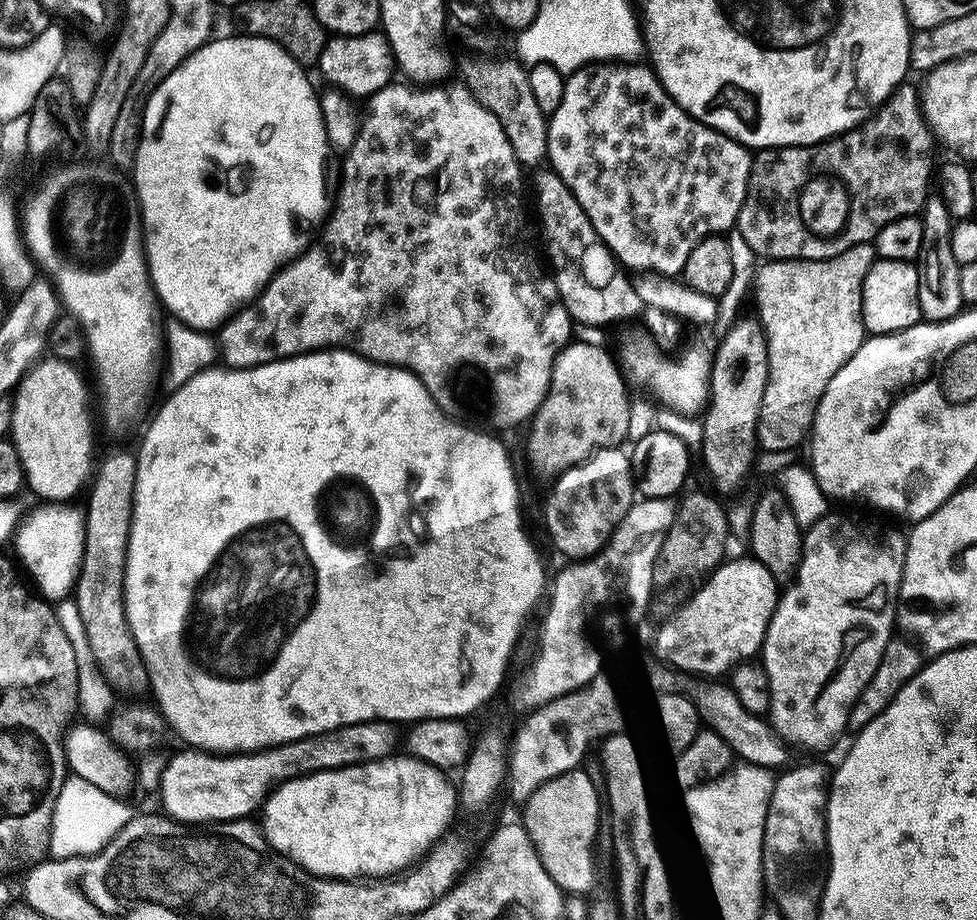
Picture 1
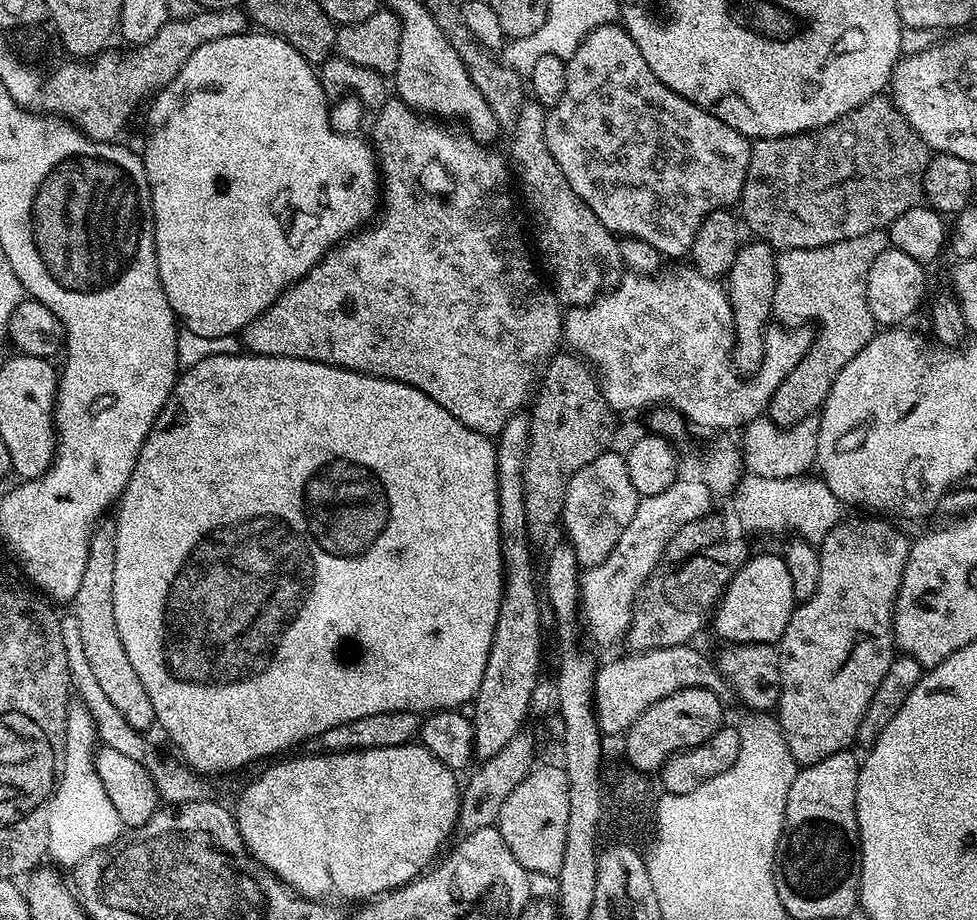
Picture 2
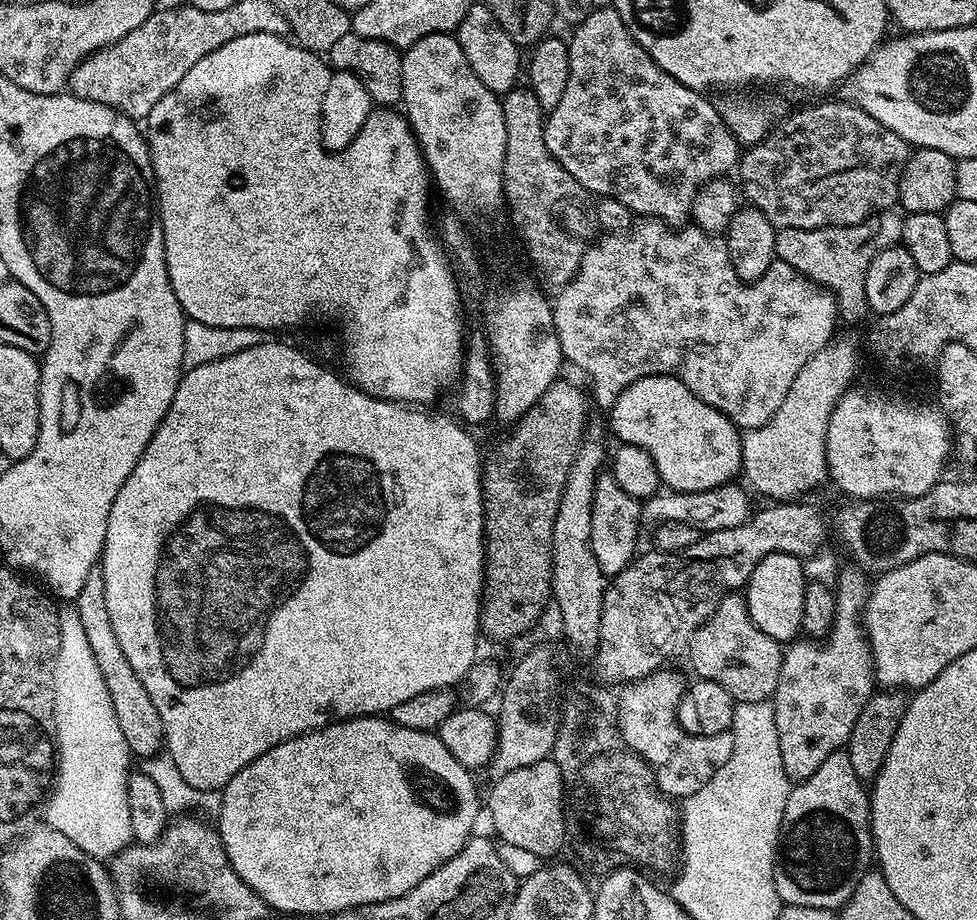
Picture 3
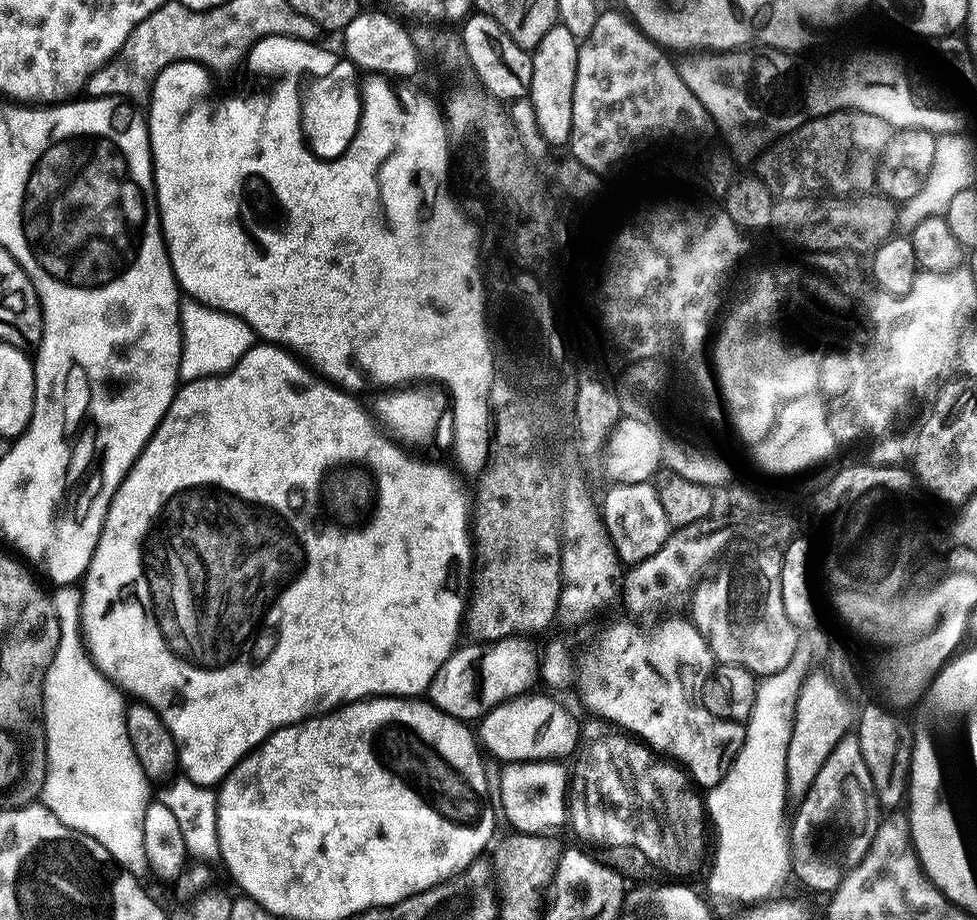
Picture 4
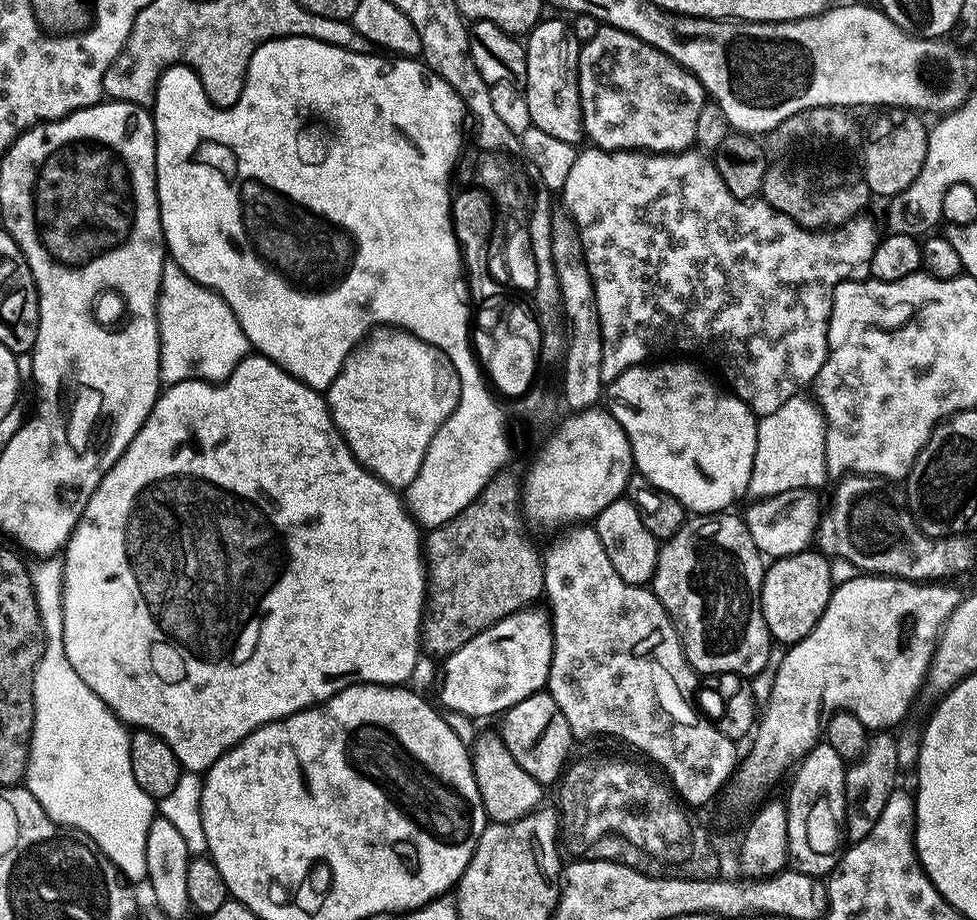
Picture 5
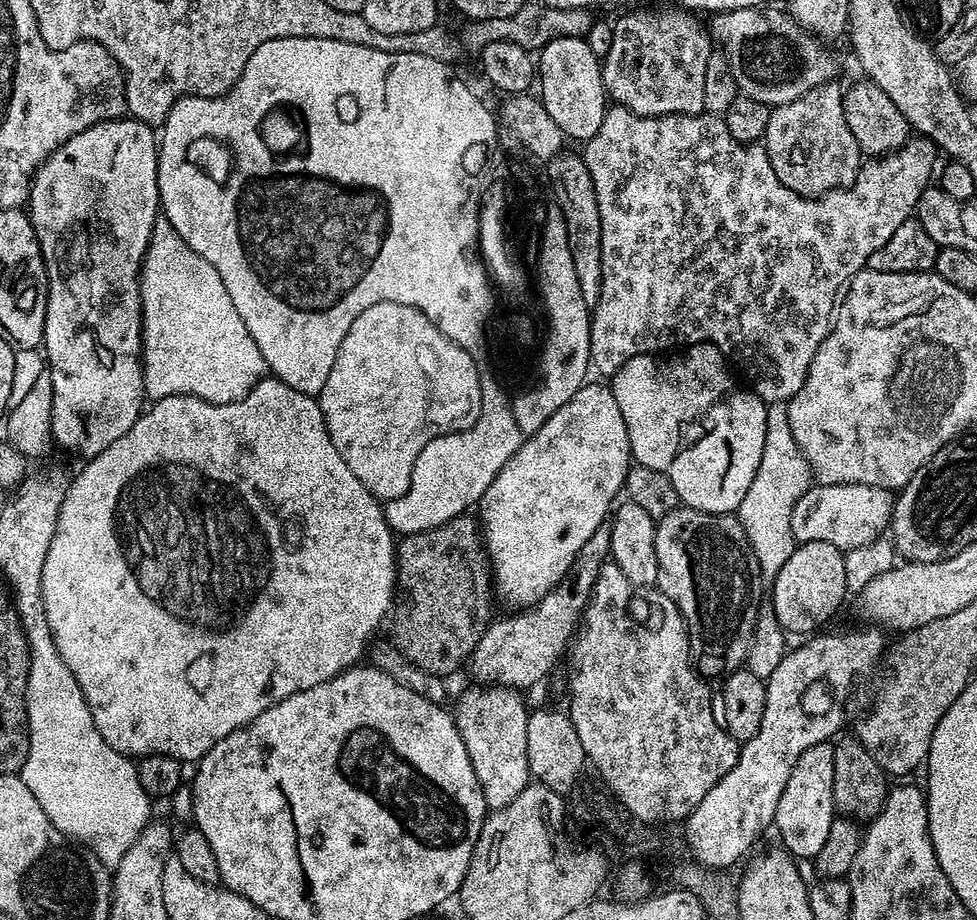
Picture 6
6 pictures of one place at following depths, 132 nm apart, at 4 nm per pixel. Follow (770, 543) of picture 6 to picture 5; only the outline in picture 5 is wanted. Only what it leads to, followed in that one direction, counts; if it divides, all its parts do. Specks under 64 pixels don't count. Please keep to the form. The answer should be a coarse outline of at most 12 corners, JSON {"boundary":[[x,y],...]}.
{"boundary":[[794,395],[757,419],[749,497],[829,479],[824,416]]}

